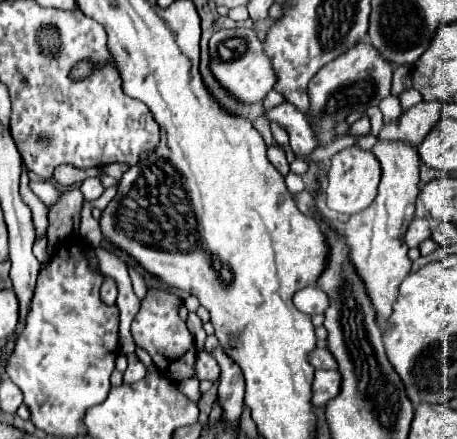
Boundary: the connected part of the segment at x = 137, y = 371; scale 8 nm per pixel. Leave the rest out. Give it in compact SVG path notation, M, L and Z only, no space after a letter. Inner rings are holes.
M127 354L127 370L123 372L123 382L133 384L147 374L145 364L137 358L137 354Z

